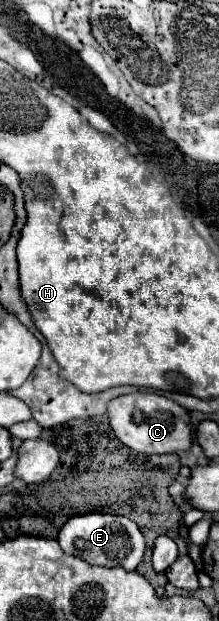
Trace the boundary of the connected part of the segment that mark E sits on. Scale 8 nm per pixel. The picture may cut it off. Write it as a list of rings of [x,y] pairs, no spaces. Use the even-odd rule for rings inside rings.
[[[86,513],[72,517],[58,533],[58,543],[66,555],[84,559],[90,565],[98,567],[124,567],[126,571],[136,571],[136,567],[142,563],[146,543],[144,535],[128,517],[116,517],[108,513]]]

